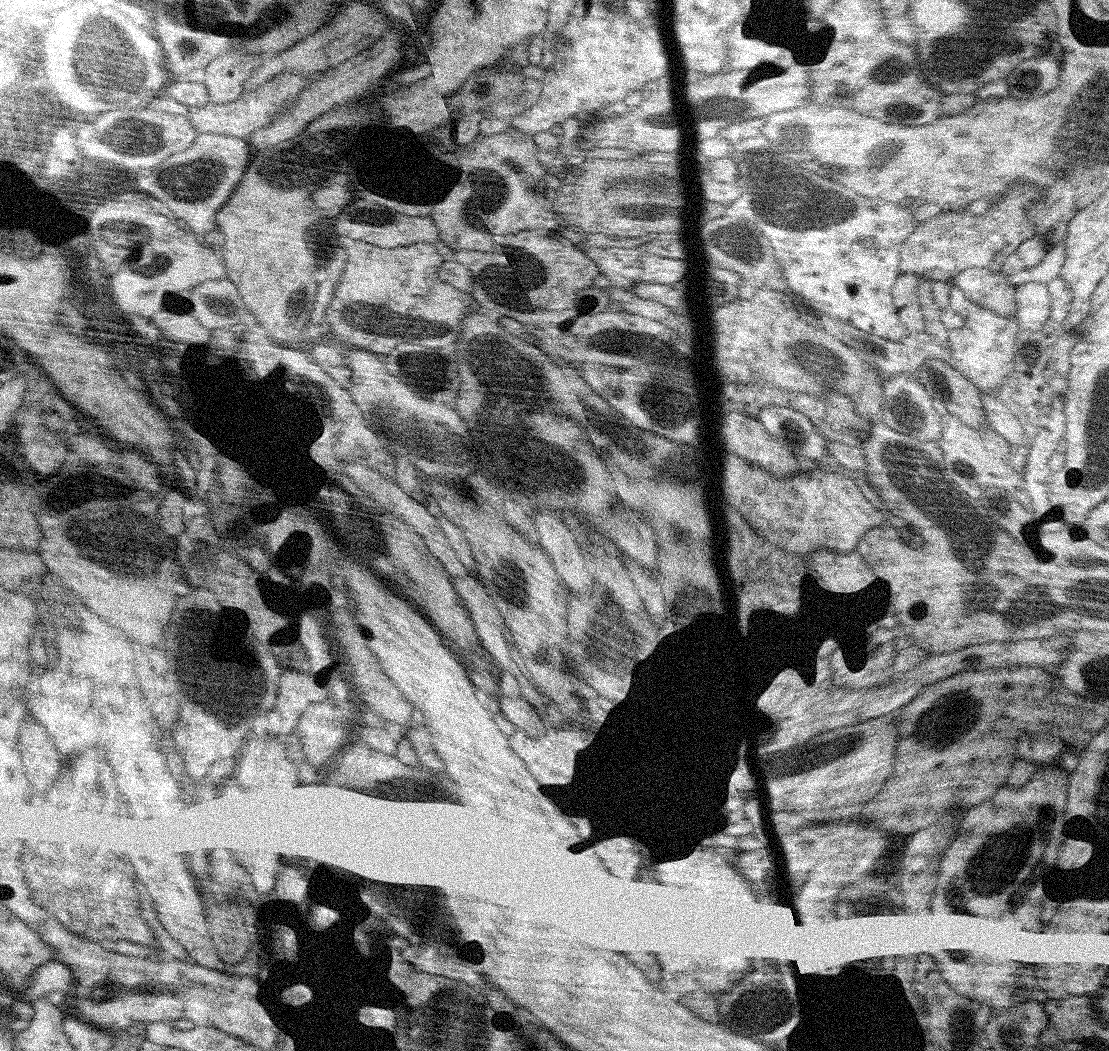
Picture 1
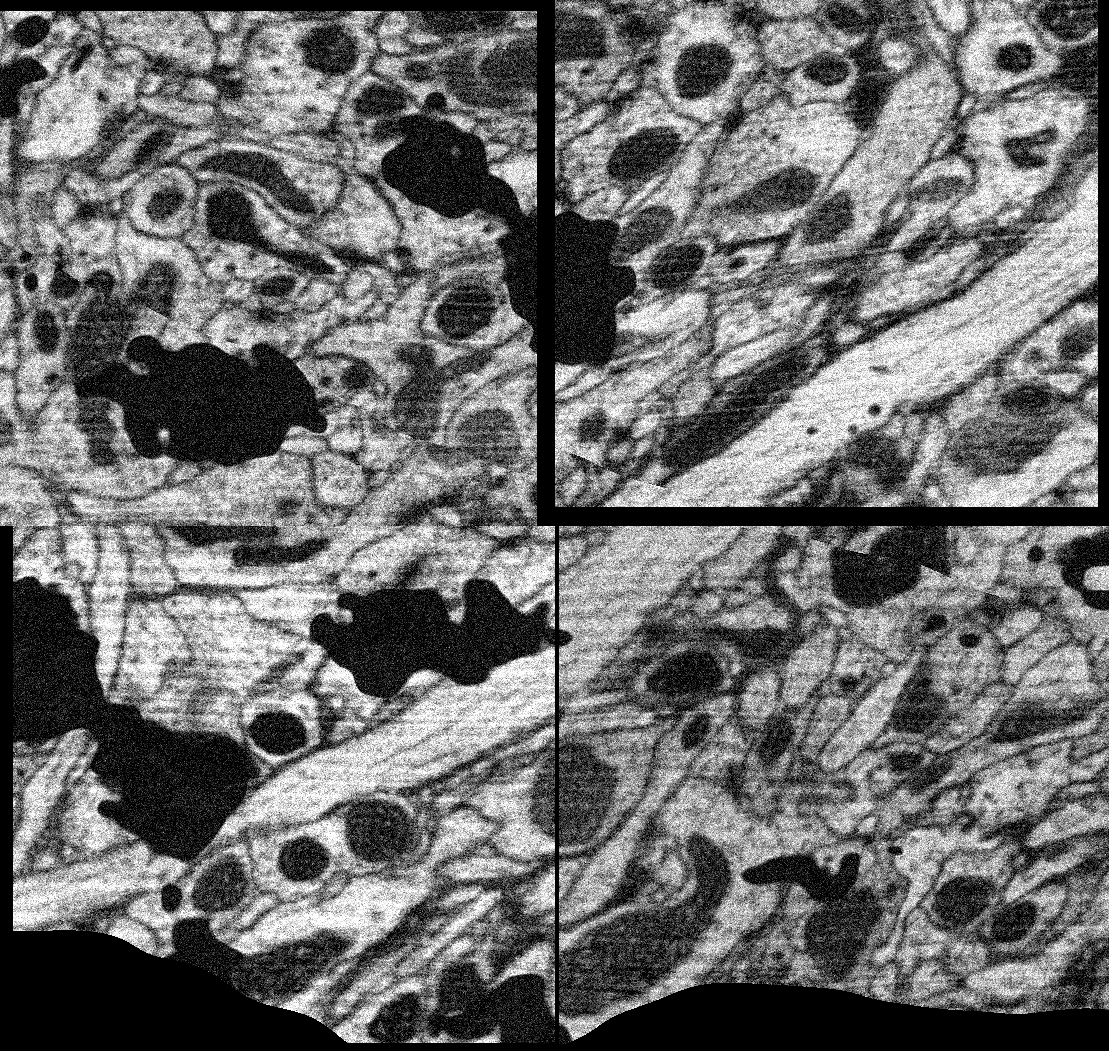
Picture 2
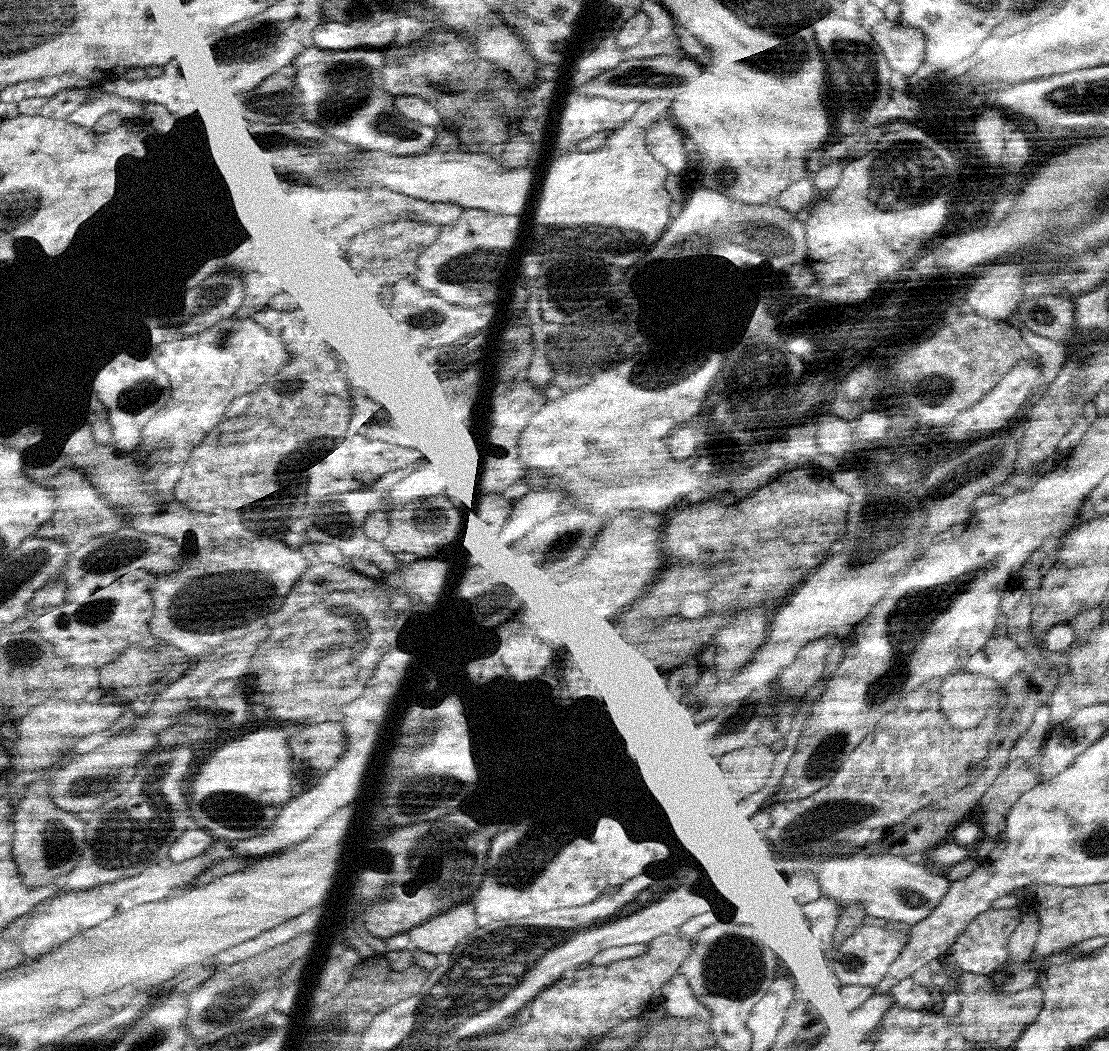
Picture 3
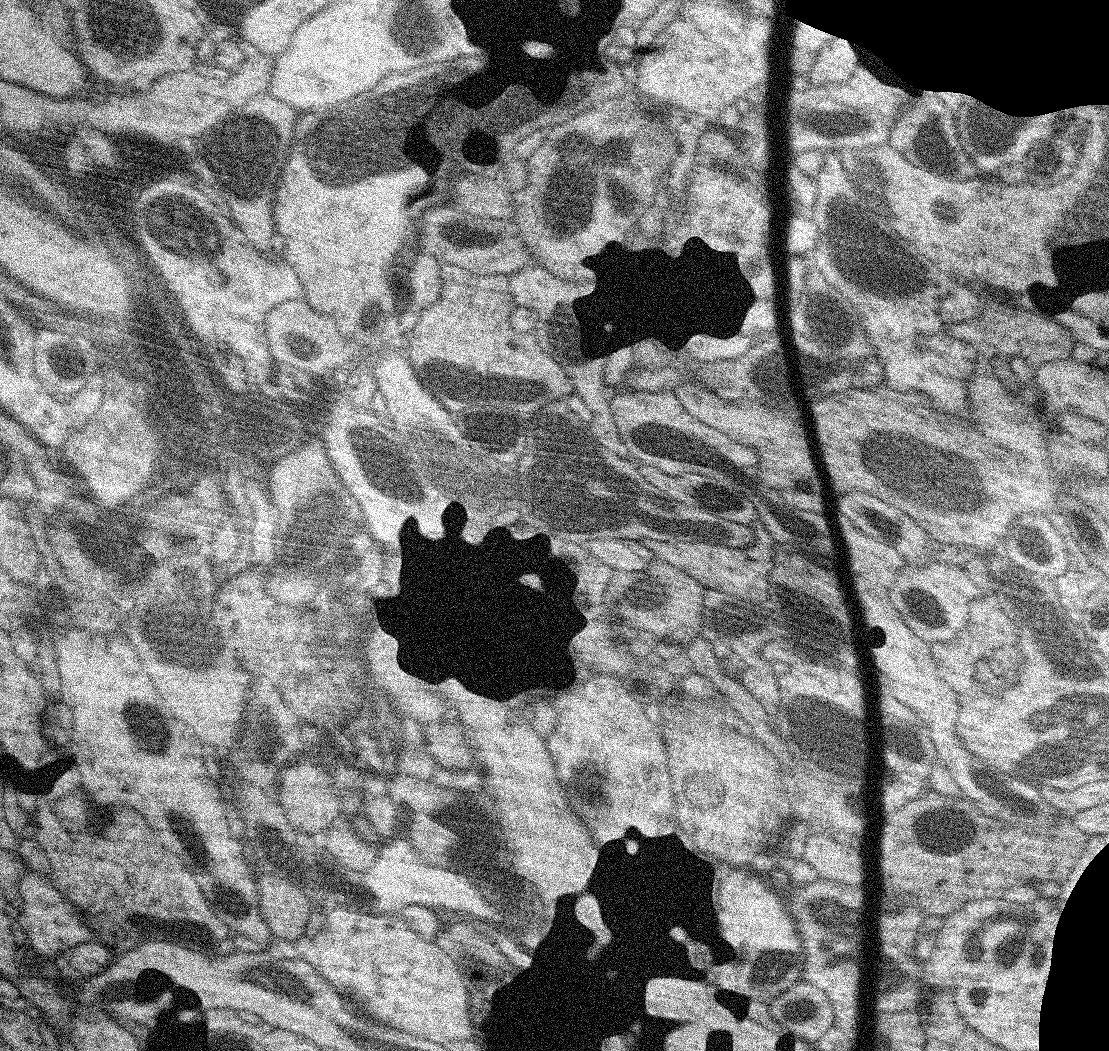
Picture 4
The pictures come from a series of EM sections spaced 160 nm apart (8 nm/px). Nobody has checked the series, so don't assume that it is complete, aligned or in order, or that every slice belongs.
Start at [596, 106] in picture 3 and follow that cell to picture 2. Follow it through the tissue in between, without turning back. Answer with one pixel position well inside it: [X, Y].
[638, 140]

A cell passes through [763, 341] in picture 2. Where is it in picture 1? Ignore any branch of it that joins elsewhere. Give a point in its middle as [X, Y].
[388, 494]

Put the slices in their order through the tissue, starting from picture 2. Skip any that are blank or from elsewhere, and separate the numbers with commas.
2, 1, 4, 3

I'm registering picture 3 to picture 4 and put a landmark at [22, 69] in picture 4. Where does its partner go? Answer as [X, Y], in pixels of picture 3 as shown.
[1071, 52]

